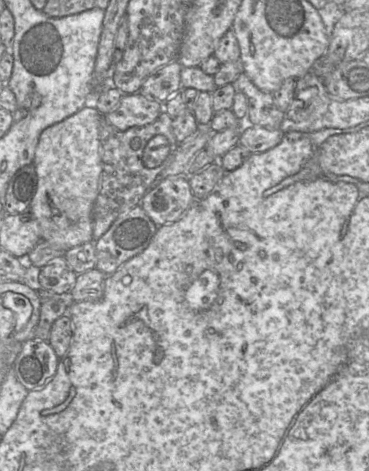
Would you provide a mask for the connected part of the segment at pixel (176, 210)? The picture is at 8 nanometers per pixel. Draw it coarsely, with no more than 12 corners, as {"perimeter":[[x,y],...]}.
{"perimeter":[[189,177],[162,179],[140,206],[157,225],[194,201]]}

